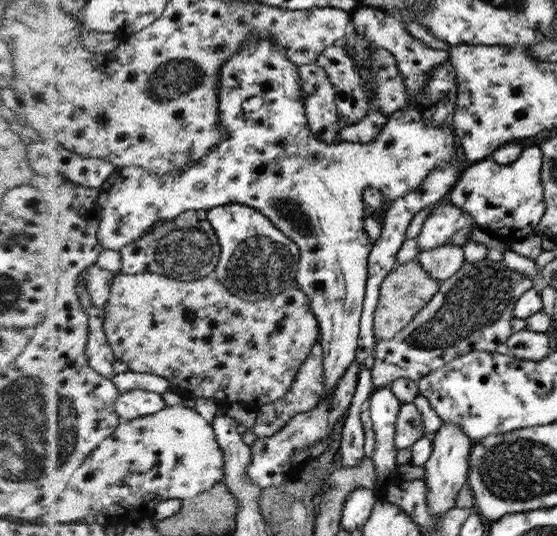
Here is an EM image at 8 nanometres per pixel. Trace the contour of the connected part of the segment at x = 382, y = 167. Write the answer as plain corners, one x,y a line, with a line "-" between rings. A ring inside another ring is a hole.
259,38
258,40
249,40
242,45
242,48
233,56
222,69
221,81
223,81
223,95
221,95
221,128
224,133
224,140
218,143
209,155
206,155
202,160
199,160
199,165
193,165
191,169
187,169
187,173
174,173
162,176
159,174
147,173
147,169
139,167
125,167
119,168
117,173
110,177
110,180
102,187
102,194
99,198
99,205
102,209
102,226
99,230
99,237
101,243
104,245
105,250
122,251
128,245
134,244
139,238
146,236
159,222
177,220
185,212
191,210
210,210
211,208
219,207
222,205
229,205
233,202
241,202
243,205
250,205
261,213
267,214
275,225
284,231
295,243
298,245
300,251
300,258
298,263
298,280
299,289
306,293
310,300
310,305
313,308
314,316
318,320
321,329
321,338
318,343
322,345
323,350
323,385
325,390
321,393
321,400
323,403
332,400
336,388
339,385
339,380
351,368
351,363
355,359
355,351
358,351
357,335
359,333
359,317
361,315
361,307
365,307
363,303
363,295
366,295
365,281
367,281
367,257
370,257
371,241
366,229
363,229
363,217
365,217
365,205
361,199
361,193
368,187
374,187
382,193
383,199
391,200
399,199
406,193
413,191
421,182
424,182
425,177
429,177
435,169
443,167
443,165
451,165
453,160
458,160
458,149
454,149
455,138
453,128
440,127
434,125
429,119
419,110
415,109
413,105
405,106
395,112
389,114
389,119
385,127
380,131
375,140
363,142
361,141
358,146
352,145
339,145
329,146
328,142
323,141
321,138
314,135
309,126
309,116
306,113
305,98
302,97
301,78
298,70
298,65
293,63
289,57
288,49
283,46
275,45
275,43
266,43
265,40
-
253,97
263,97
265,99
264,105
256,112
245,112
245,101
253,99

